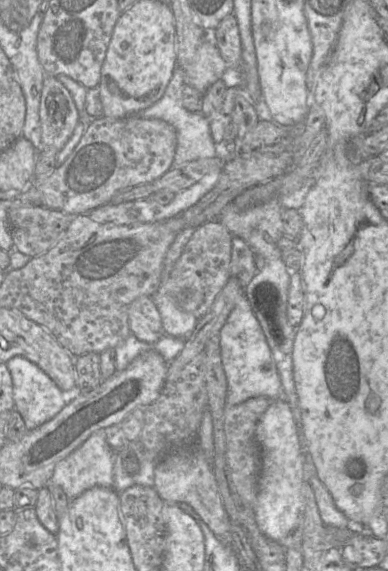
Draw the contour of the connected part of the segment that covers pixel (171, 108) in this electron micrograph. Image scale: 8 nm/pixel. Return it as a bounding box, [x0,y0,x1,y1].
[137,66,218,167]

